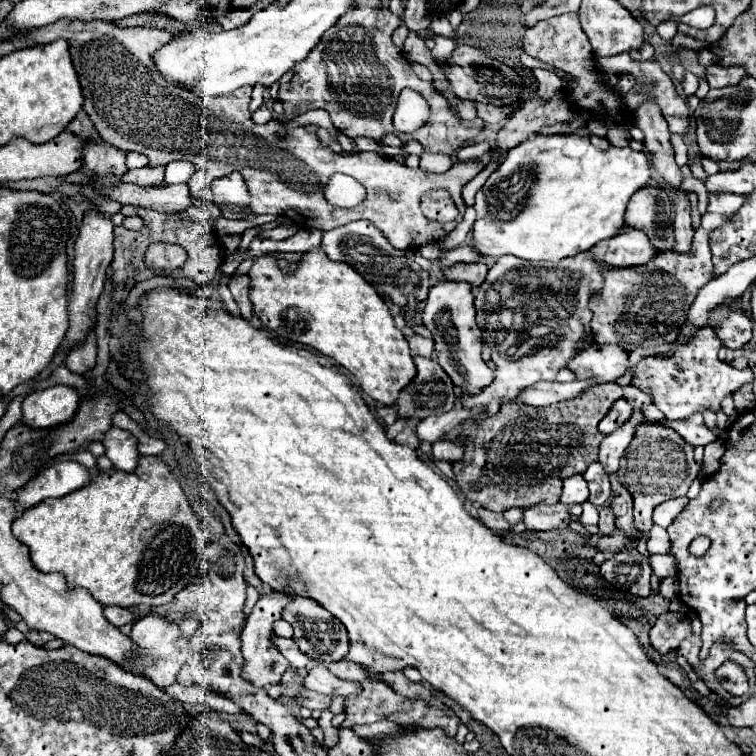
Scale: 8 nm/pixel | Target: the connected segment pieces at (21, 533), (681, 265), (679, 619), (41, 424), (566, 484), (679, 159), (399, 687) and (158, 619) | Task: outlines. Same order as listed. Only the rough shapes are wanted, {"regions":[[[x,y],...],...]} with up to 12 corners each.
{"regions":[[[159,456],[13,522],[41,572],[163,606],[199,518]],[[709,194],[693,254],[599,264],[599,344],[655,348],[677,336],[713,276],[709,234],[747,202]],[[665,612],[649,632],[657,652],[677,650],[691,636],[681,612]],[[57,384],[23,400],[23,422],[47,428],[79,406],[75,388]],[[583,474],[563,480],[563,504],[581,504],[589,498]],[[671,133],[676,163],[688,162],[688,145],[679,134]],[[401,670],[385,672],[387,684],[407,698],[431,698],[421,682],[411,682]],[[147,614],[129,636],[157,658],[147,676],[171,686],[191,654],[179,624]]]}

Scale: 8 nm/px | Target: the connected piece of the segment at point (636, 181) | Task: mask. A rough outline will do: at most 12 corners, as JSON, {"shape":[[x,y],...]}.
{"shape":[[535,134],[475,196],[473,248],[559,262],[625,228],[631,148]]}

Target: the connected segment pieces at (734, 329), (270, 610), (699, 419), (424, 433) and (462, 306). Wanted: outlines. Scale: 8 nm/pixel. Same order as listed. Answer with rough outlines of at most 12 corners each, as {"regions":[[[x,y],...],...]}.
{"regions":[[[717,310],[709,326],[723,346],[741,348],[751,340],[751,318],[743,310]],[[263,594],[241,634],[245,678],[277,684],[289,662],[273,644],[291,594]],[[701,412],[685,420],[665,420],[687,444],[705,446],[717,436],[705,426]],[[453,408],[419,422],[417,436],[437,442],[467,418]],[[439,280],[423,322],[457,398],[489,386],[473,286]]]}

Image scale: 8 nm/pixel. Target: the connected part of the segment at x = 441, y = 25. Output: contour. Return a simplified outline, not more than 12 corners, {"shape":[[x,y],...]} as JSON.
{"shape":[[435,16],[431,30],[455,40],[455,30],[445,16]]}

